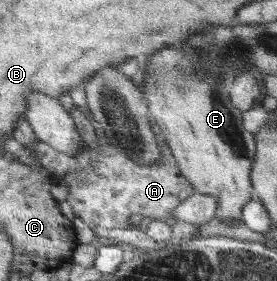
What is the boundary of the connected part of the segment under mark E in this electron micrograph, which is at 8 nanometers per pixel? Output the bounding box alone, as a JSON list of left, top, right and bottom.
[141,44,257,223]

